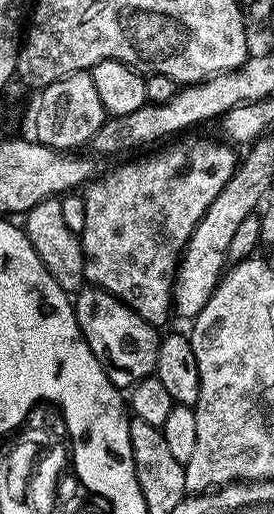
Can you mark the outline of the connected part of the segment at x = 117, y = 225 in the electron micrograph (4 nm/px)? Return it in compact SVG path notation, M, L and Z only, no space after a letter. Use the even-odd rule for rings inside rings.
M186 137L179 138L179 143L174 143L171 147L166 147L163 151L156 152L155 155L146 155L143 159L136 160L135 163L122 163L119 167L112 168L107 175L99 174L97 178L85 184L84 187L84 229L80 236L82 257L84 259L83 280L91 287L99 287L108 293L112 293L120 301L124 301L124 305L128 305L133 311L140 313L140 317L144 317L144 321L148 321L153 327L157 328L161 328L163 326L162 322L168 317L171 318L172 315L174 277L178 269L178 261L182 250L186 248L186 242L192 237L200 217L204 217L208 205L212 205L212 201L216 201L220 191L228 185L228 181L233 177L240 162L239 156L234 156L235 148L225 141L219 141L217 138L215 138L216 140L184 138Z

